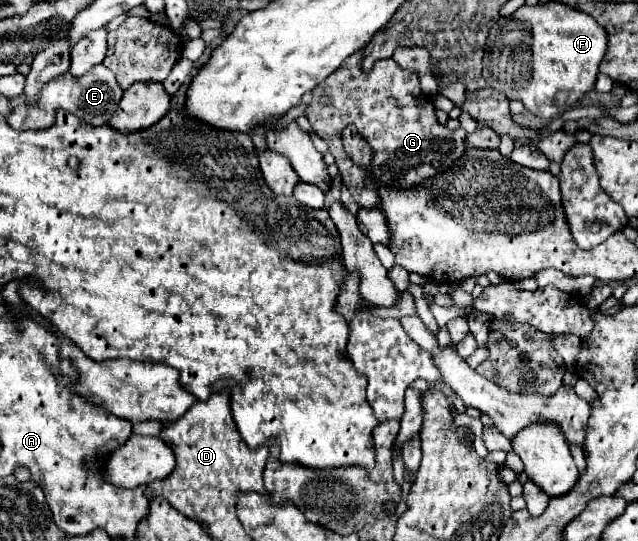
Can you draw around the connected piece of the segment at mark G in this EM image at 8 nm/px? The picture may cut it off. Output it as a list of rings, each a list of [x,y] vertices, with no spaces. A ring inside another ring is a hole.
[[[356,52],[356,56],[344,60],[344,68],[340,68],[336,76],[328,76],[328,80],[320,84],[320,88],[312,90],[312,100],[306,108],[306,116],[314,132],[328,144],[330,152],[334,154],[342,182],[350,190],[358,206],[378,208],[380,198],[376,196],[372,178],[378,178],[384,184],[392,186],[420,184],[420,180],[426,180],[436,172],[444,172],[444,168],[450,168],[452,162],[464,154],[466,132],[462,128],[448,130],[436,120],[434,104],[422,92],[416,72],[400,68],[392,58],[374,62],[372,70],[366,72],[362,70],[362,56],[364,52]],[[322,96],[330,96],[332,104],[324,104],[320,100]],[[348,124],[354,124],[358,128],[358,132],[368,140],[374,152],[370,172],[356,168],[342,148],[340,134]]]

